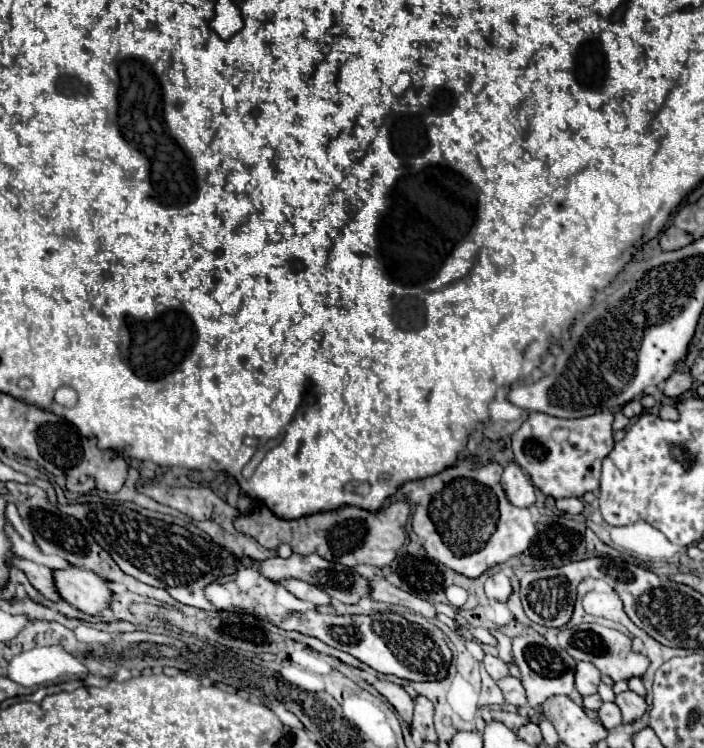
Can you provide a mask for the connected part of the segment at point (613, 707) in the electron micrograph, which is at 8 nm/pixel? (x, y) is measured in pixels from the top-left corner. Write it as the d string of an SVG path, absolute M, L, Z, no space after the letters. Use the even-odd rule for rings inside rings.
M605 702L597 714L599 714L599 718L601 718L601 722L603 722L603 726L605 726L607 730L617 728L617 726L623 724L623 720L621 720L621 710L619 710L617 704L613 704L613 702Z

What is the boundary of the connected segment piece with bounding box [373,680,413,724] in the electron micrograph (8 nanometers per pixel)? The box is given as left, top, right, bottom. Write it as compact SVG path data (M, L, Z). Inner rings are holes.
M377 680L373 684L377 688L379 694L383 694L385 698L393 705L393 708L397 711L399 716L411 724L411 718L413 718L413 700L401 686L397 684L391 684L387 680Z

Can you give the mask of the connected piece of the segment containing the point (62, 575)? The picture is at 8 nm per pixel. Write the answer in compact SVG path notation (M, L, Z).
M81 568L55 570L55 586L65 602L89 616L101 616L111 606L111 590L105 580Z

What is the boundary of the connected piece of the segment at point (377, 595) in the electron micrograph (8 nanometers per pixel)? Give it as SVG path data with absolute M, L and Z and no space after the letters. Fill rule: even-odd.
M369 580L369 582L371 582L371 588L373 588L373 594L371 594L373 600L407 606L407 608L411 608L413 612L423 614L425 618L433 618L433 620L437 618L435 606L431 606L429 602L417 598L415 594L405 592L405 590L401 590L401 588L395 588L395 586L391 586L387 580L379 580L379 582L377 582L377 580Z

